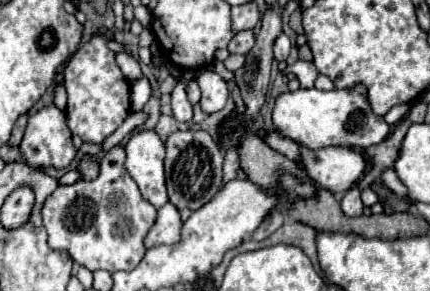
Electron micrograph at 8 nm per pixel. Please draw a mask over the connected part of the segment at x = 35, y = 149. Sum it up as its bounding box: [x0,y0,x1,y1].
[21,105,77,169]

